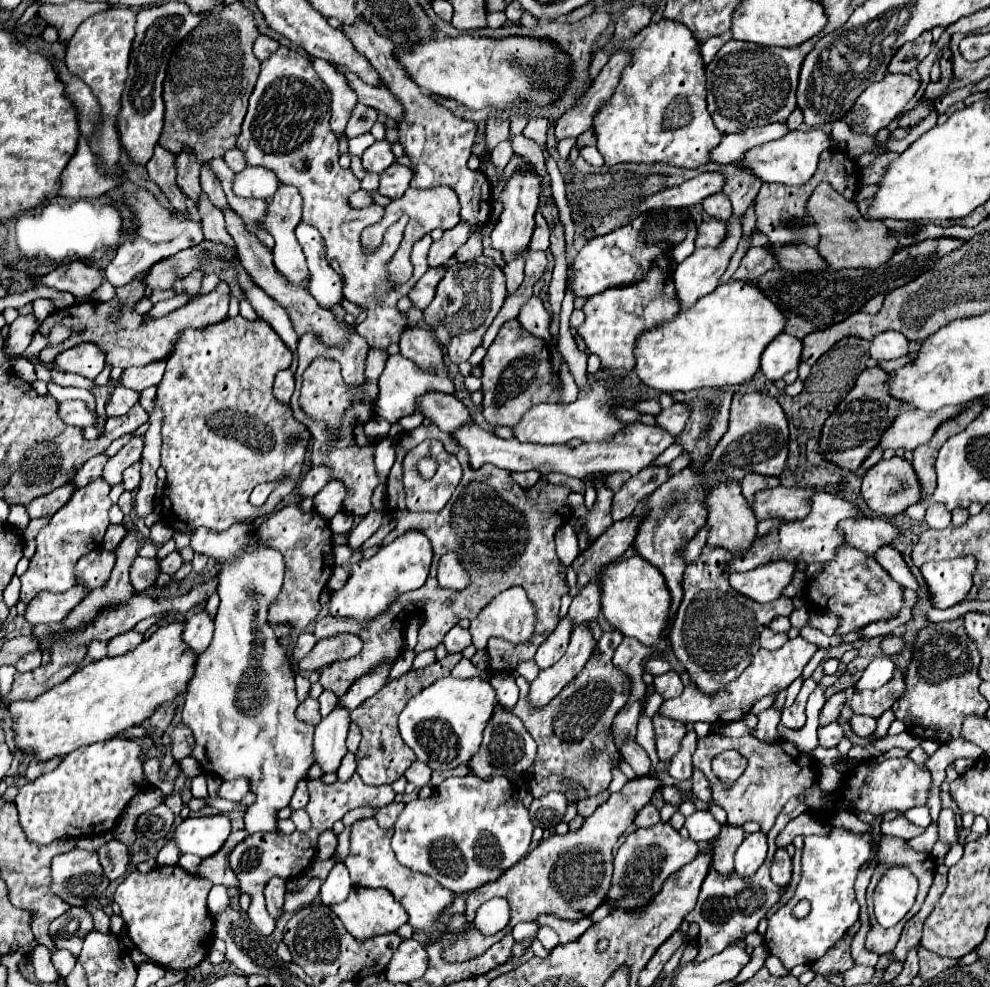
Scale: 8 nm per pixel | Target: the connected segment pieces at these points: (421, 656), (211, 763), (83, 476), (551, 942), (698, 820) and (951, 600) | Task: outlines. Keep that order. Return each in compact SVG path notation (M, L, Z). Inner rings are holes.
M422 651L422 653L418 653L416 655L416 659L414 659L414 663L412 663L412 669L424 669L426 665L430 665L430 663L434 663L436 659L434 659L434 651Z
M250 523L232 525L228 531L220 533L210 529L196 529L190 535L190 547L194 549L194 553L218 557L218 561L222 561L222 567L218 573L220 607L216 615L214 639L210 647L196 659L194 675L188 681L182 723L194 731L194 759L196 749L200 749L200 741L204 745L204 771L220 775L222 779L246 777L250 781L250 791L258 797L258 807L248 807L244 815L246 831L274 833L278 831L278 811L288 807L296 783L300 779L306 779L308 769L314 765L314 727L296 717L296 709L300 703L294 691L294 669L284 647L278 643L272 627L266 621L266 609L278 597L282 587L284 559L278 551L258 541Z
M96 455L96 457L88 459L88 461L82 465L82 469L78 469L78 473L72 477L70 483L72 483L76 489L80 489L80 487L88 485L90 481L98 479L98 477L102 475L102 467L104 467L106 461L108 461L106 455Z
M540 927L540 931L538 931L538 941L540 941L548 951L554 949L554 947L560 943L556 931L552 931L550 927Z
M696 811L686 819L686 827L692 839L710 843L720 833L720 823L708 811Z
M956 557L922 565L920 571L928 585L930 605L936 609L948 609L964 601L972 587L974 569L974 557Z

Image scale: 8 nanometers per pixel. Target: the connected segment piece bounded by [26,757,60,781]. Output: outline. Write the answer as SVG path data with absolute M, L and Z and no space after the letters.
M58 757L50 759L50 761L44 761L44 763L30 761L30 765L28 765L28 771L26 771L26 779L28 779L28 781L34 781L34 779L38 779L42 773L56 769L56 767L58 767L58 763L60 763L60 759L58 759Z

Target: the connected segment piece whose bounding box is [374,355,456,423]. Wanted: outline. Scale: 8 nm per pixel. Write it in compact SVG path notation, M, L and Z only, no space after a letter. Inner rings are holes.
M390 355L386 361L386 367L378 379L378 387L380 387L380 395L376 401L376 415L390 421L390 423L398 423L402 417L412 415L416 411L416 403L418 397L426 395L426 393L446 393L446 395L454 395L456 387L452 383L450 377L438 377L434 371L426 371L418 365L414 365L414 361L402 357L402 355Z

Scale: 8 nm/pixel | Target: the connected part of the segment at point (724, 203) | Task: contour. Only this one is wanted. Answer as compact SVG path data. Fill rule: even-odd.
M714 193L714 195L706 197L706 199L702 201L702 207L704 207L704 211L706 211L710 217L716 217L716 219L728 221L728 219L732 217L730 199L728 199L728 195L724 195L724 193Z

